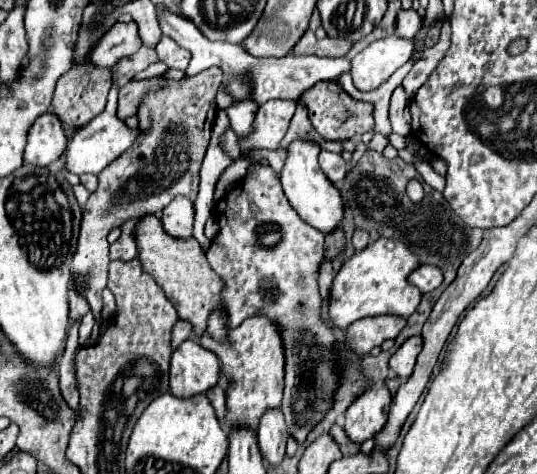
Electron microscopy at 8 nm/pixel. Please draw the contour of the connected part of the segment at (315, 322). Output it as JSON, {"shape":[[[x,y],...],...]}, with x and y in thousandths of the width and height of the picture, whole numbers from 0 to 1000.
{"shape":[[[467,344],[449,390],[430,399],[400,437],[397,454],[408,470],[408,492],[397,500],[397,513],[385,530],[385,551],[393,568],[412,584],[412,639],[423,652],[426,681],[434,690],[449,686],[453,673],[467,665],[501,665],[512,669],[527,698],[531,728],[531,833],[527,833],[527,876],[538,914],[564,935],[572,914],[601,884],[605,867],[616,859],[620,825],[628,821],[624,787],[624,745],[620,745],[620,698],[598,677],[598,622],[590,605],[590,559],[601,542],[601,496],[594,483],[568,475],[553,458],[553,445],[534,428],[534,416],[523,399],[520,373],[505,352],[486,344]]]}

